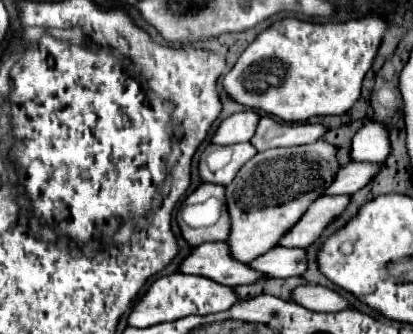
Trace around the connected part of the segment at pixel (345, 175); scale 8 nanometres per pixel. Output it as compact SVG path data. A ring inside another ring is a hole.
M350 162L350 164L346 164L344 168L338 170L332 184L322 190L322 196L354 194L356 190L366 186L366 182L370 182L370 178L374 178L374 170L378 170L378 164Z

